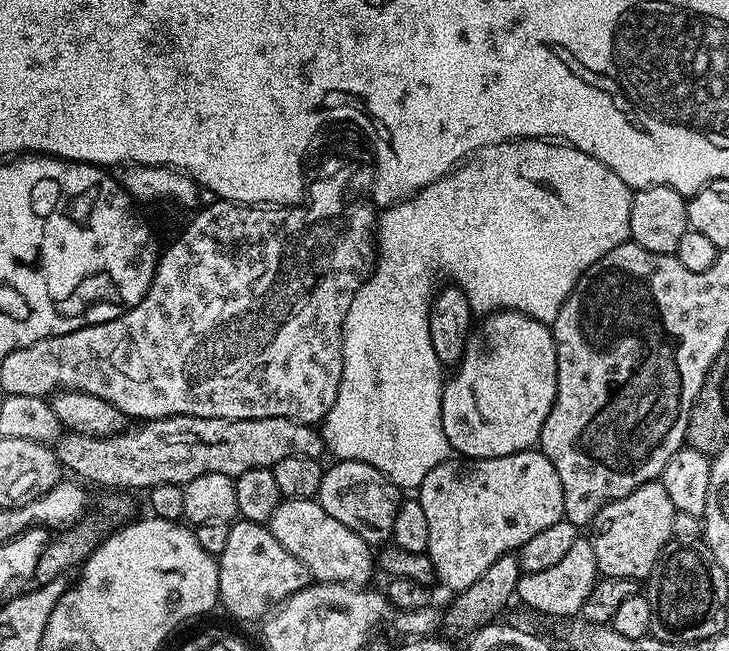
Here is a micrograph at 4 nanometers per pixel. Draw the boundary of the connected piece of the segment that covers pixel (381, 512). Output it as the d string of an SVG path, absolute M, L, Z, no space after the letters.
M336 460L332 462L332 465L324 468L318 503L322 506L322 510L326 510L326 514L330 514L330 518L338 518L338 522L342 522L342 526L350 526L350 530L354 530L354 534L362 537L367 544L384 546L392 540L394 518L402 503L402 492L387 476L383 476L377 468L366 462Z

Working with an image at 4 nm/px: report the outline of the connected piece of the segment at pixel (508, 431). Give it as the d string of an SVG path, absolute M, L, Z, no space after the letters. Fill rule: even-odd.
M494 312L487 317L484 324L484 357L476 364L476 369L469 376L456 376L447 381L444 386L444 397L442 398L442 426L448 439L449 449L453 453L464 458L474 460L485 460L486 458L502 458L515 452L529 451L539 441L542 434L542 426L554 406L556 397L556 347L552 337L552 329L540 320L530 318L521 312Z

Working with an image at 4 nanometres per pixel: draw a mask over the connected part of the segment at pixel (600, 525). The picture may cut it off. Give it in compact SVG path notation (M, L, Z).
M663 482L643 484L638 486L638 490L626 494L626 498L611 500L596 515L596 536L591 537L596 547L599 575L647 581L673 539L672 527L676 514L674 502L670 500L670 494L666 494Z

